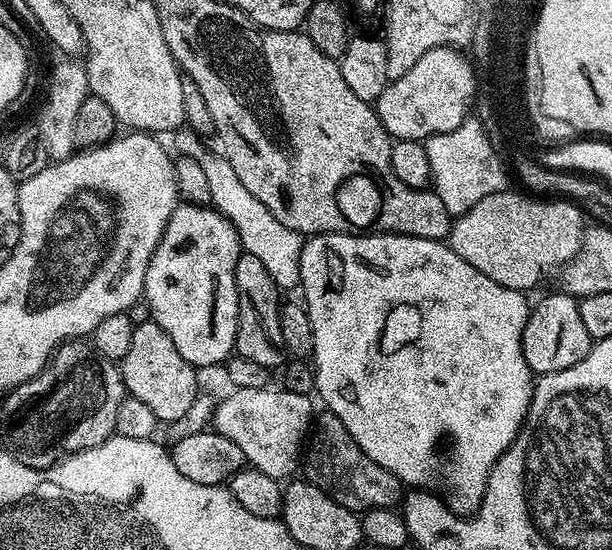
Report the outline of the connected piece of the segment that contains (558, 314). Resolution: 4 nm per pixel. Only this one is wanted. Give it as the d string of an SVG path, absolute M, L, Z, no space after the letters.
M566 292L551 294L530 307L527 323L523 329L523 355L529 364L532 375L542 376L573 368L589 356L593 340L585 323L581 321L579 303Z

